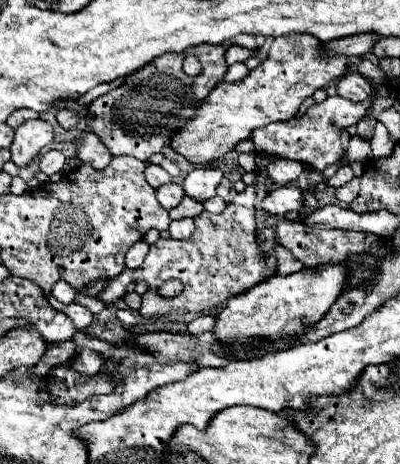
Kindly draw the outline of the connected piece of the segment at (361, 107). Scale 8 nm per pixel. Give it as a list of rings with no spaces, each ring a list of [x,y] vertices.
[[[341,96],[327,98],[321,104],[313,104],[301,118],[291,118],[287,122],[277,122],[265,128],[257,128],[251,136],[255,144],[255,152],[261,156],[269,156],[269,158],[277,156],[285,160],[311,164],[317,170],[325,170],[329,164],[337,162],[343,156],[339,132],[343,128],[349,128],[351,124],[357,124],[361,118],[365,118],[369,106],[371,106],[371,98],[361,104],[349,102],[347,98],[341,98]]]

